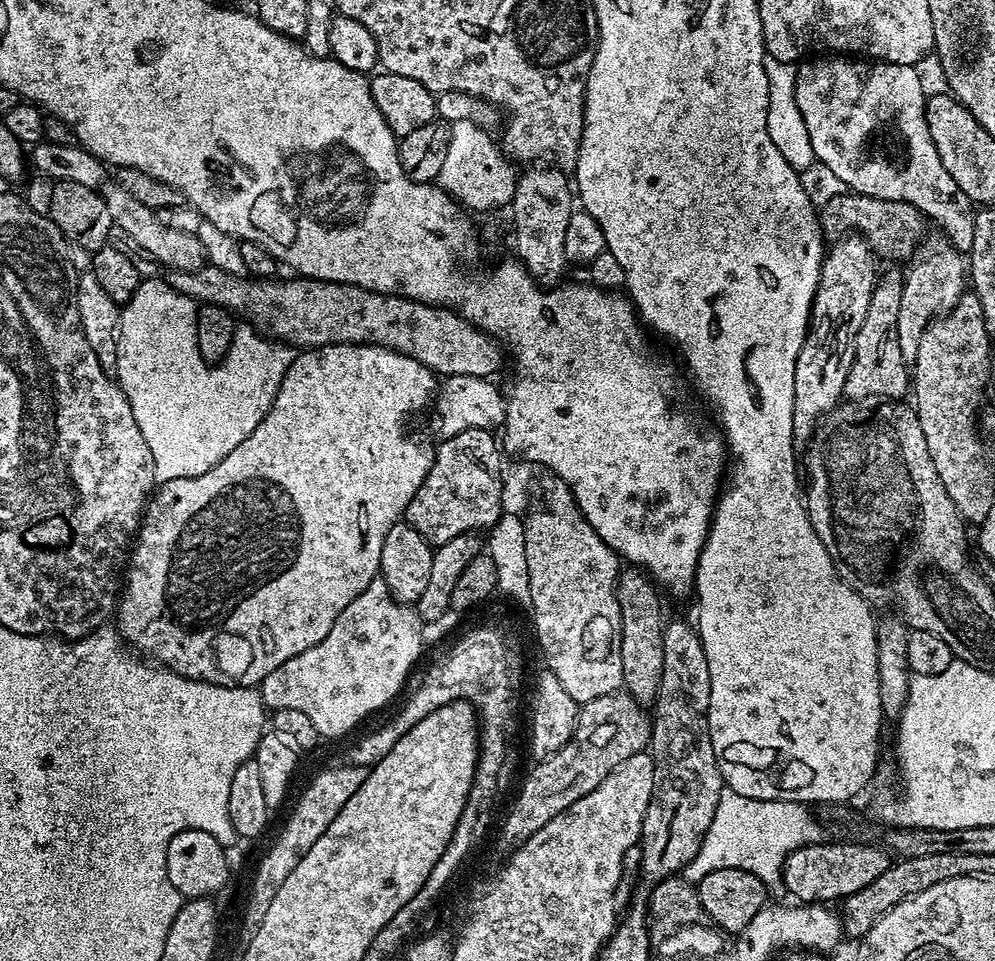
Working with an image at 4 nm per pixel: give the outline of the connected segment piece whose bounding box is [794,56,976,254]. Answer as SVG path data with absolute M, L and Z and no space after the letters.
M824 56L803 61L797 69L794 98L806 122L810 144L817 161L825 164L847 189L860 196L904 201L933 220L948 236L949 245L961 254L971 253L974 242L976 208L972 200L951 178L938 155L926 125L924 84L910 64L886 64L867 58Z

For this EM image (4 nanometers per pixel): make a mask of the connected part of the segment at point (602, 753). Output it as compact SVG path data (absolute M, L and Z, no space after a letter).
M625 690L604 694L582 705L570 742L550 758L533 763L528 777L521 782L520 793L500 828L501 846L516 849L530 834L542 830L550 818L558 818L578 798L586 798L610 770L618 770L626 758L645 751L652 743L652 721L649 709Z

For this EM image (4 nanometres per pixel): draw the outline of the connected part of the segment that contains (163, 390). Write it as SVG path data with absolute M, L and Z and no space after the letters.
M148 278L138 286L138 290L134 294L134 298L130 298L128 303L123 305L120 310L120 330L116 337L116 366L114 369L115 379L118 381L121 390L126 394L126 398L130 402L130 406L134 410L134 422L138 422L138 430L142 430L142 438L146 438L146 446L150 446L150 454L154 454L154 470L156 471L157 481L194 478L206 474L206 470L210 470L218 462L222 462L222 458L226 458L226 454L230 450L234 450L234 446L242 446L242 442L246 442L246 438L250 438L250 434L254 434L262 422L262 418L272 408L274 398L280 389L282 378L286 378L286 374L290 370L294 359L294 352L289 345L283 342L277 342L263 334L251 326L237 327L234 334L234 342L230 346L227 356L218 364L210 365L200 357L198 350L198 342L196 341L196 321L198 319L198 304L191 296L182 294L178 290L174 290L164 278Z

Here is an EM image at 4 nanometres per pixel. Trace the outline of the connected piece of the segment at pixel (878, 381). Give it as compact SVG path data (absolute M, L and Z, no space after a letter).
M888 266L876 281L876 289L870 298L870 310L854 346L854 362L850 374L846 374L844 396L852 402L868 402L879 398L884 402L896 402L910 392L910 364L903 360L898 344L898 310L902 300L905 273Z

